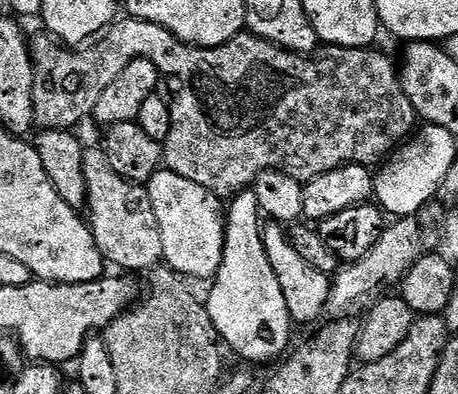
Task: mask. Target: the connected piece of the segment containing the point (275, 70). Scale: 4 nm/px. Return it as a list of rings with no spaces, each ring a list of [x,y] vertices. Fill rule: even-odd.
[[[136,16],[116,19],[111,27],[102,33],[101,38],[96,39],[90,46],[83,46],[78,50],[74,47],[60,44],[58,40],[50,35],[42,35],[37,37],[36,40],[34,37],[29,44],[31,62],[33,64],[33,114],[35,115],[35,123],[40,129],[78,129],[78,124],[86,116],[88,119],[94,113],[97,102],[101,99],[102,92],[116,80],[117,74],[121,74],[121,70],[125,70],[125,66],[129,66],[129,62],[148,60],[159,71],[159,88],[162,96],[167,99],[169,114],[173,118],[173,126],[169,130],[169,138],[162,144],[165,168],[172,171],[173,174],[179,174],[182,178],[189,179],[191,182],[197,182],[198,185],[205,187],[206,190],[211,191],[213,195],[220,198],[230,198],[236,196],[239,192],[250,189],[255,179],[265,171],[277,170],[284,172],[286,175],[291,175],[293,179],[300,182],[308,182],[319,175],[325,174],[327,171],[337,170],[344,164],[378,165],[380,162],[386,161],[387,157],[412,135],[413,129],[417,124],[415,111],[405,94],[402,82],[399,80],[396,65],[391,65],[391,60],[385,53],[375,52],[376,49],[374,47],[332,48],[323,46],[314,53],[313,58],[308,58],[298,52],[286,52],[284,48],[270,44],[267,40],[257,38],[244,30],[229,42],[225,42],[216,48],[195,48],[191,44],[184,44],[172,32],[165,30],[163,26],[139,20]]]

